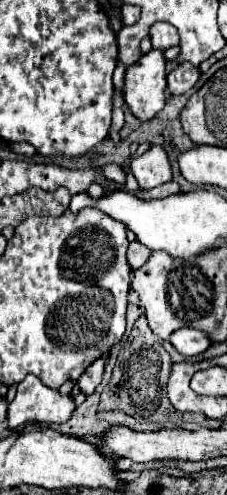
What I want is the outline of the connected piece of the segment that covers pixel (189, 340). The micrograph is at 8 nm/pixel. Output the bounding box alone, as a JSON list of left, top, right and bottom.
[170,326,210,356]

